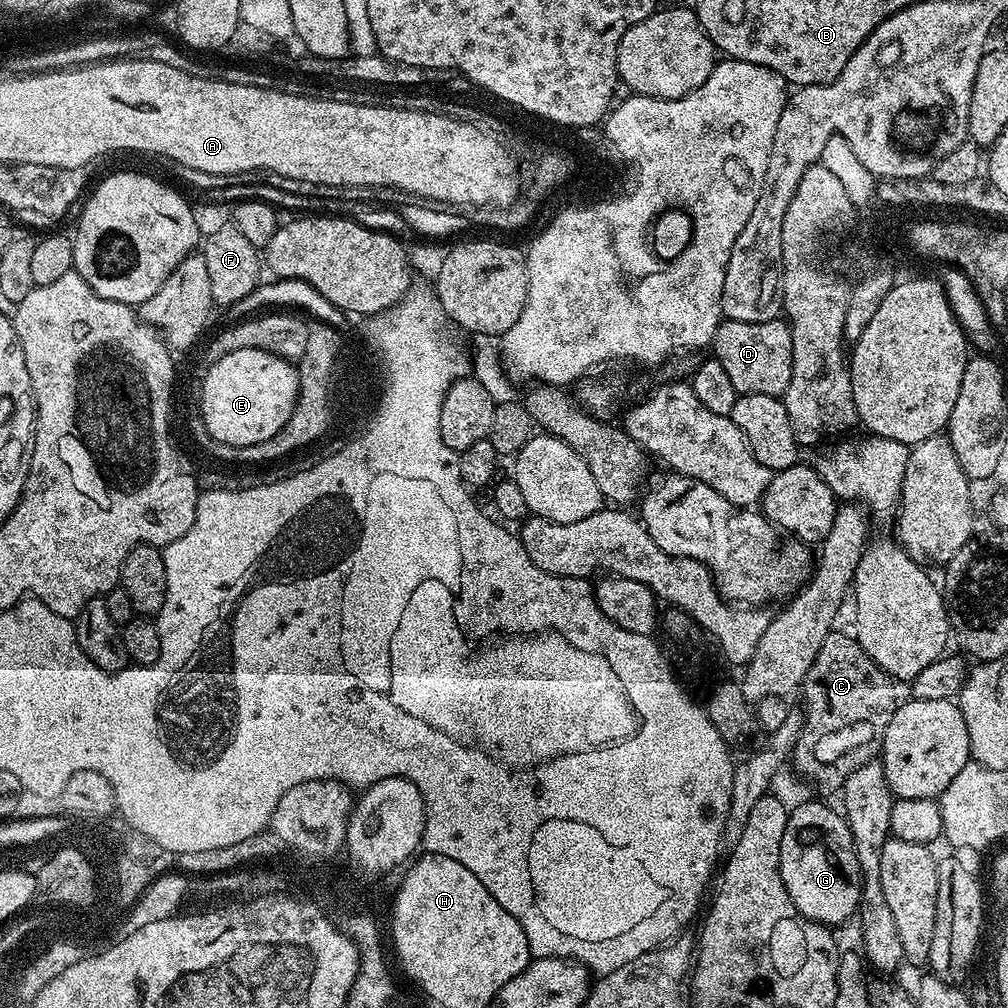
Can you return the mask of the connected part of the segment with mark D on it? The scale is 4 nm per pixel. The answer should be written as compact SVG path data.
M773 318L760 323L725 319L716 327L710 345L714 358L722 362L722 370L738 394L770 394L783 397L792 377L792 330L783 319Z

